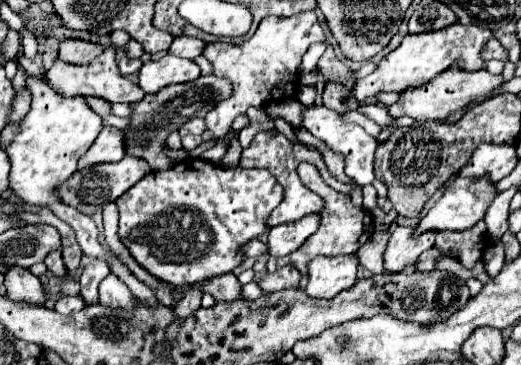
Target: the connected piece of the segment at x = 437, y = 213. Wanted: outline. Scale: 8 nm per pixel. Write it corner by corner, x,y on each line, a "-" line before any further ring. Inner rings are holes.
490,176
480,178
456,178
450,188
444,192
444,196
428,210
428,214
420,220
418,232
426,230
468,230
478,224
478,220
484,220
492,200
498,196
496,184
490,180

